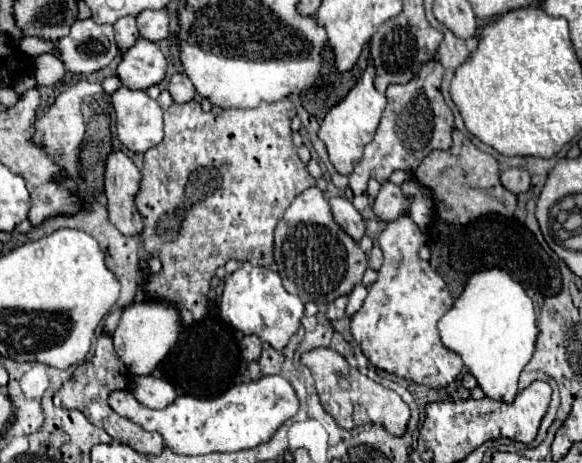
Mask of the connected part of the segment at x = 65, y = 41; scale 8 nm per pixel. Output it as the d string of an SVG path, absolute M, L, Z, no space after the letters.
M75 20L71 32L57 40L59 60L71 74L89 74L105 68L119 48L113 38L111 24L97 24L89 20Z

